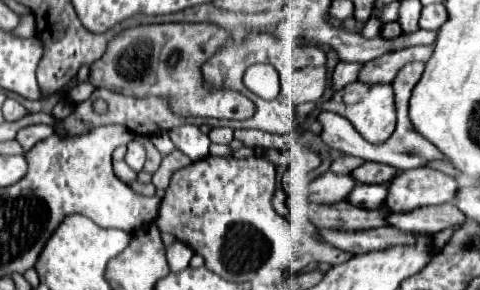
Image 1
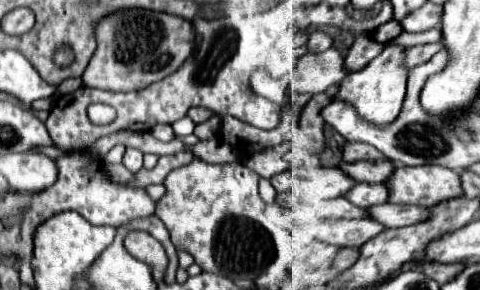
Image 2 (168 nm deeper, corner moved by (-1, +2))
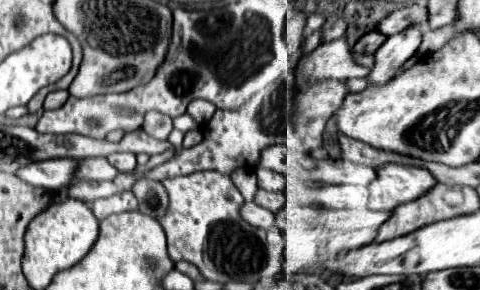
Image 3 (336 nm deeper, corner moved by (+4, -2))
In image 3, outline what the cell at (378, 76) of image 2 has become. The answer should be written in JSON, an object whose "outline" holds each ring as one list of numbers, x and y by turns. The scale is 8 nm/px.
{"outline":[[411,24,405,32,399,32,395,36,389,36,385,44,375,52,375,66,369,74,371,86,385,84,391,80,397,70,403,66,405,60,409,60,421,44,421,26]]}

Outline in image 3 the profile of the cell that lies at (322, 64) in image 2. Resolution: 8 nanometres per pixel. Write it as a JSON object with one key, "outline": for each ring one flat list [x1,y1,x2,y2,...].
{"outline":[[341,36,331,42,319,44,311,54,305,54,297,66,297,84,317,82,317,80,349,80,369,76,369,68,361,68,353,60,353,52,347,38]]}

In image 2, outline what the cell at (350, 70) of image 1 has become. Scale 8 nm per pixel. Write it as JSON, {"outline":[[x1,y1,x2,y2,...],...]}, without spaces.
{"outline":[[358,34,358,36,354,38,354,44,352,44,350,50,348,50,346,60,344,60,348,74,350,74,350,72,358,72,358,70,362,70,364,66,368,66,382,50,384,50,384,44,372,40,372,38,366,36,366,34]]}

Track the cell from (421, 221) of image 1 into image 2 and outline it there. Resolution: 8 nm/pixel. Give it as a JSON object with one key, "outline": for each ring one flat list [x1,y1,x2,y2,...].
{"outline":[[380,204,378,208,368,208,370,218,378,220,386,228,398,228,398,226,410,226,418,222,430,220,430,210,428,208,418,208,418,206,396,206,396,204]]}

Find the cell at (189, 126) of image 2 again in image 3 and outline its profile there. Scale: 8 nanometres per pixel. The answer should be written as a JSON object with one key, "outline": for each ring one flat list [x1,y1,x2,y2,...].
{"outline":[[181,114,181,116,173,118,173,126,175,126,177,130,181,130,181,132,189,132,189,130,197,128,197,122,195,122,193,116,189,116,189,114]]}

